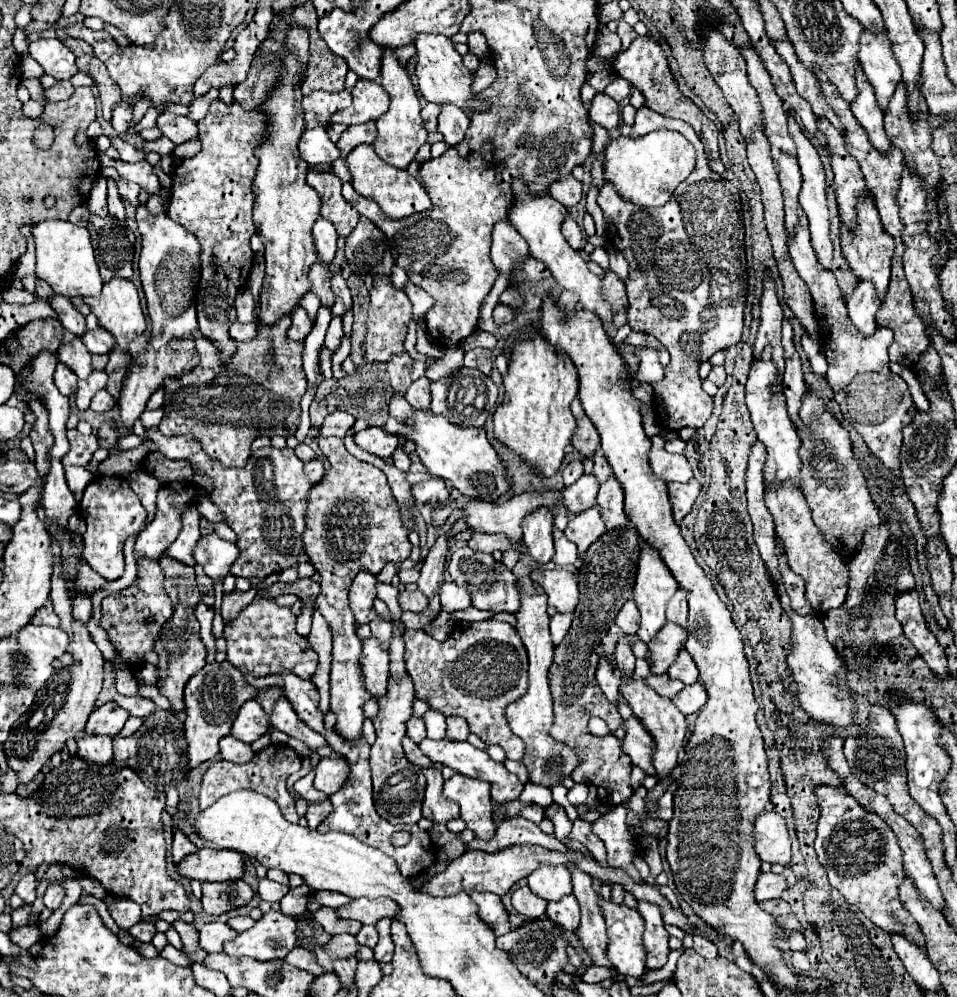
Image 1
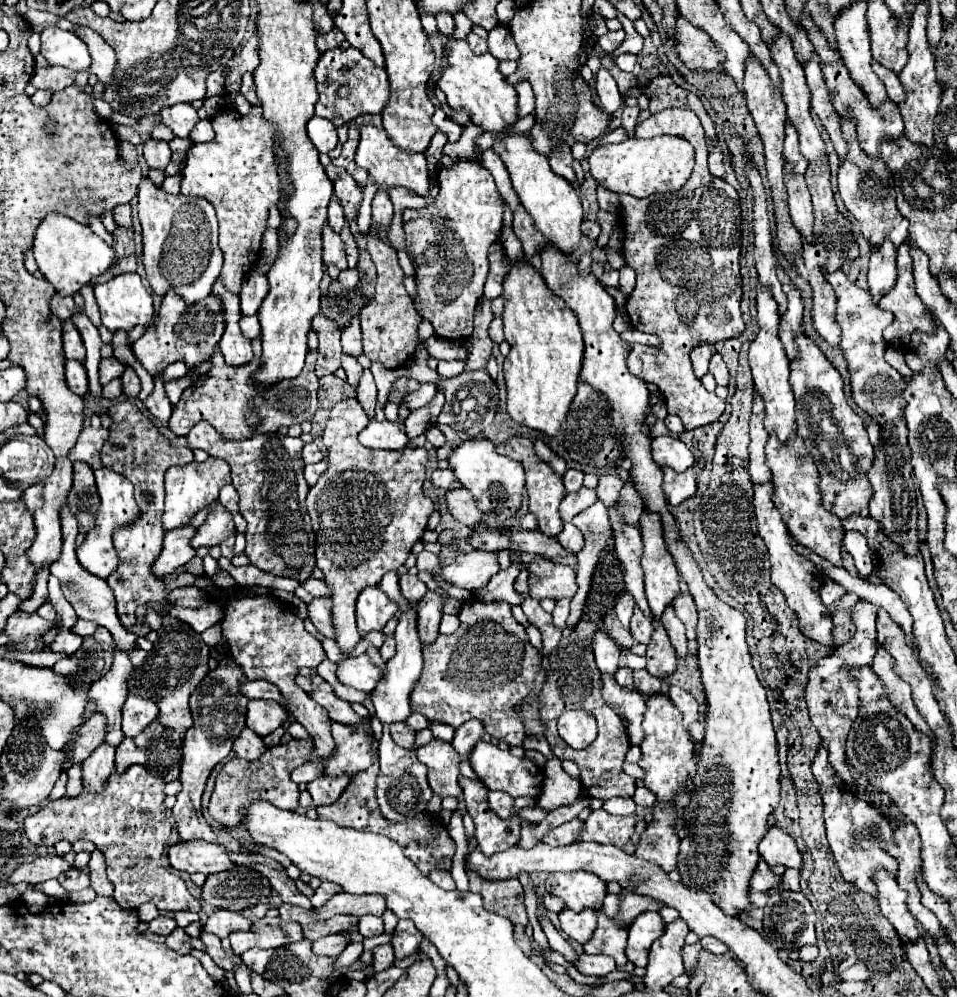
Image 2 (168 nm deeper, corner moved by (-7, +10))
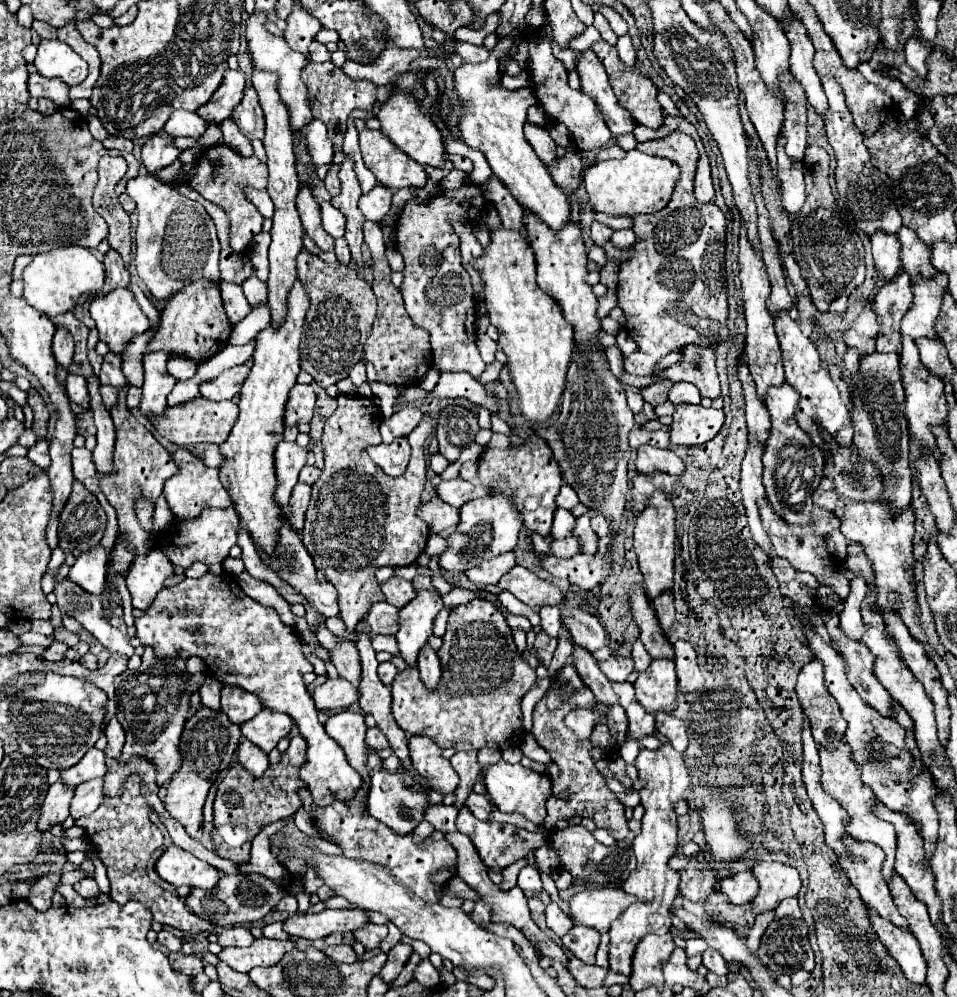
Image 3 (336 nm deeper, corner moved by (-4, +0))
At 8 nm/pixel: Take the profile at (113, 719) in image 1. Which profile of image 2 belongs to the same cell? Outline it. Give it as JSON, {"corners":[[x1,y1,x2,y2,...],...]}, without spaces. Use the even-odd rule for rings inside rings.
{"corners":[[94,714,88,722,84,722,84,726,78,730,74,744,66,752,66,760,70,760,72,766,82,764,104,742,106,736,104,728,106,728,106,720,102,714]]}

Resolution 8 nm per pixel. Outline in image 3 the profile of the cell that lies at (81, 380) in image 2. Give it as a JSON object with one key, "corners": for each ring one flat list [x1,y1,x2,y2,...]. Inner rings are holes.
{"corners":[[69,374,65,380,65,390,71,402,79,404,81,408,89,408,89,394,87,394,87,382,79,374]]}

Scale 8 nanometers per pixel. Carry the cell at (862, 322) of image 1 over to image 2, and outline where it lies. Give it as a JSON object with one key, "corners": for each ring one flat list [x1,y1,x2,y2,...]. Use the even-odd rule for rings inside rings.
{"corners":[[886,238,882,244,872,248,870,270,868,270,868,288,878,302,890,286,896,282,896,246]]}

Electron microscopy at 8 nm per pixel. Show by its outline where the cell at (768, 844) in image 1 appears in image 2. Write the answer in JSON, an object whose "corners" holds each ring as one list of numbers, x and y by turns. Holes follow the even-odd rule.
{"corners":[[768,828,766,836,760,840,760,856,766,860,770,868,786,866,786,868,800,868,802,854,796,848,796,842,780,828]]}

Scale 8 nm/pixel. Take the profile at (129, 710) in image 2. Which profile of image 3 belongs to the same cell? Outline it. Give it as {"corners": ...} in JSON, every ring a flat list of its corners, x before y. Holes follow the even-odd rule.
{"corners":[[113,718,107,728,105,728,105,734,107,734,107,748,105,748,105,754,109,758,119,758,121,756,121,748,125,744,125,730,121,726,121,722,117,718]]}

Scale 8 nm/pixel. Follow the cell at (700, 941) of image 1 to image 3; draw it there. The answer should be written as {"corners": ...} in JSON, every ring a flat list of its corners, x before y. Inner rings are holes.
{"corners":[[709,948,709,950,703,952,703,966,705,966,709,972,721,974,721,976,729,972,729,966,727,966,727,962,723,960,723,956,721,956,717,950,713,950,713,948]]}

